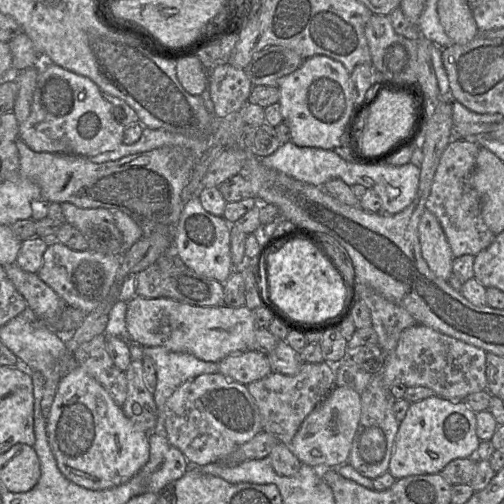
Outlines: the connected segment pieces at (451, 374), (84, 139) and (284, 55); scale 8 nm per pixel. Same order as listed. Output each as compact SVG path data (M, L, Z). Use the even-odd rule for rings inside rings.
M414 325L402 331L396 348L386 355L382 377L389 387L395 383L424 386L441 398L463 401L467 395L487 389L486 353L430 327Z
M44 61L38 68L30 114L19 124L19 138L31 150L92 157L116 149L123 143L124 130L125 126L113 115L113 106L104 99L102 91L91 79L50 62Z
M271 45L257 52L243 70L252 86L278 86L279 79L297 70L303 60L287 47Z

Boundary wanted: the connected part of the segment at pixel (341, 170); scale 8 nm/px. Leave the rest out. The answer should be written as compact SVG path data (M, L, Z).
M291 141L281 145L271 155L259 159L260 162L268 168L276 169L296 180L318 187L323 187L326 182L335 178L339 178L347 185L353 186L353 184L355 184L354 182L360 183L363 181L365 174L369 174L365 173L368 171L364 169L370 168L370 165L365 165L358 161L346 161L333 150L314 147L299 147Z

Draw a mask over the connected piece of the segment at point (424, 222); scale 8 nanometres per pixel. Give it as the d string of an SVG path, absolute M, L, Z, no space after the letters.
M424 210L418 226L421 254L429 269L447 281L452 273L453 254L437 218Z

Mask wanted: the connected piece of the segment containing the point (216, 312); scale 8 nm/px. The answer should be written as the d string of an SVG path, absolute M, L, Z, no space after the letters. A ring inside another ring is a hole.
M135 295L126 310L128 342L143 347L163 347L216 362L234 353L251 349L256 330L253 313L245 306L199 307L168 298L143 298Z

